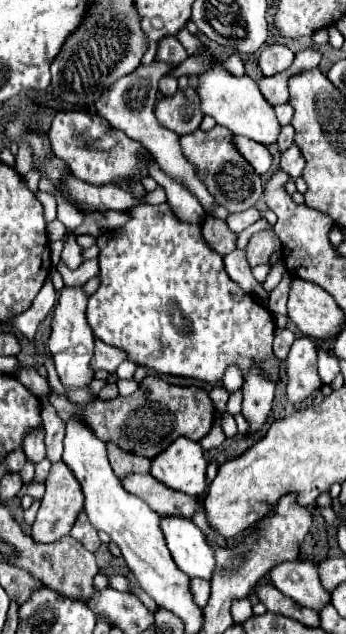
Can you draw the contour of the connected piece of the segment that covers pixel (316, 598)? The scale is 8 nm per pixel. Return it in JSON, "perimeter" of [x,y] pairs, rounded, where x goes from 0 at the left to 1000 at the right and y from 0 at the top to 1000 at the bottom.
{"perimeter":[[[896,883],[798,890],[780,905],[792,924],[838,940],[855,953],[873,953],[908,965],[925,965],[942,953],[954,953],[954,934],[942,934],[925,921],[919,893],[908,893]]]}

